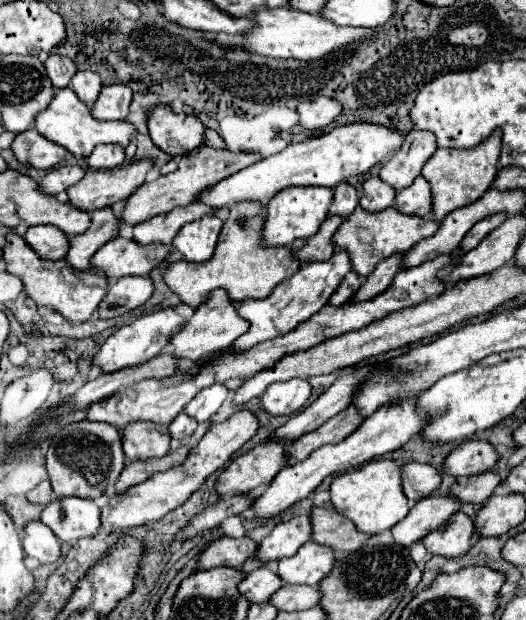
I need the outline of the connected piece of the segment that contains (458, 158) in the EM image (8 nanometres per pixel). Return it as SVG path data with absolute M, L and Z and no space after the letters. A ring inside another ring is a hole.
M494 130L488 140L480 142L478 146L470 150L458 150L458 148L438 148L432 158L424 164L422 176L432 186L434 196L434 218L442 220L452 210L468 206L476 202L494 182L498 174L498 158L502 148L502 130Z

